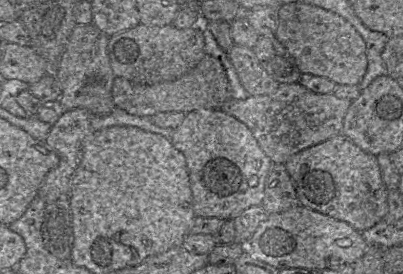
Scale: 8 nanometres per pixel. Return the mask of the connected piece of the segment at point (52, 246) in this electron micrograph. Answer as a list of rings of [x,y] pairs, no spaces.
[[[61,195],[56,201],[46,204],[41,225],[45,248],[56,258],[71,258],[73,246],[72,213],[69,195]]]

